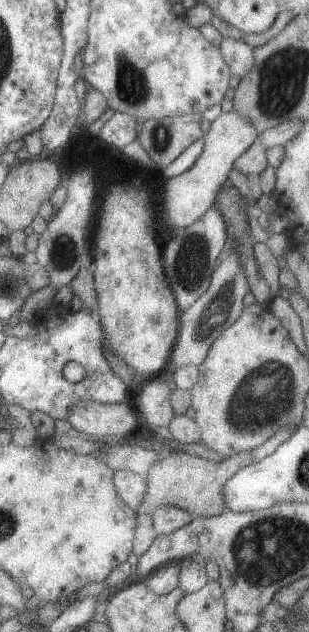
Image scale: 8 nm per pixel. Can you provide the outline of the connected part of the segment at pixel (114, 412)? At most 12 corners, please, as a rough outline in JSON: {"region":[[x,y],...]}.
{"region":[[83,401],[72,426],[102,441],[139,428],[127,403]]}

